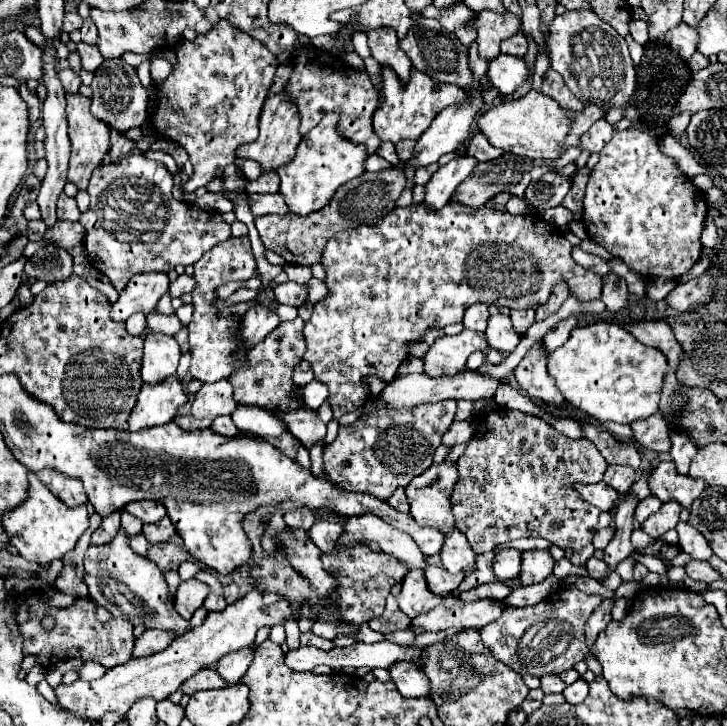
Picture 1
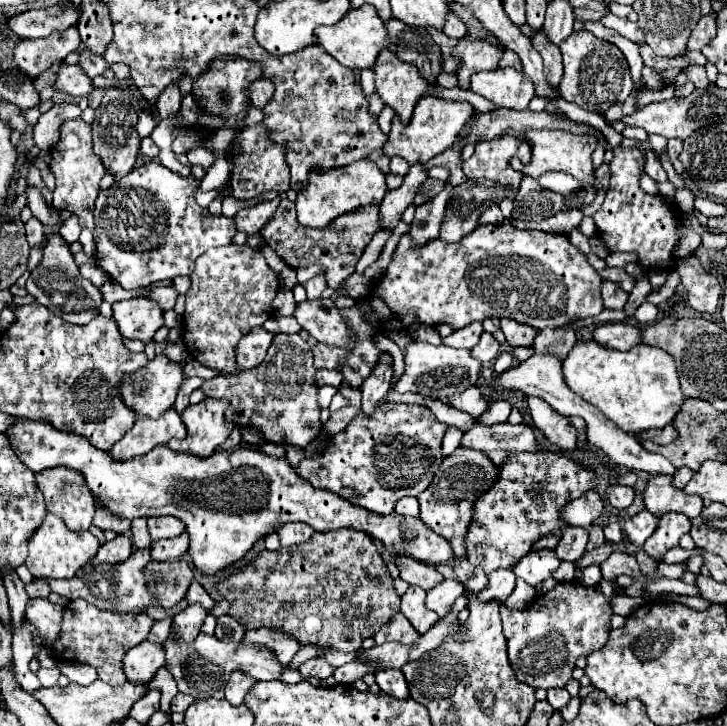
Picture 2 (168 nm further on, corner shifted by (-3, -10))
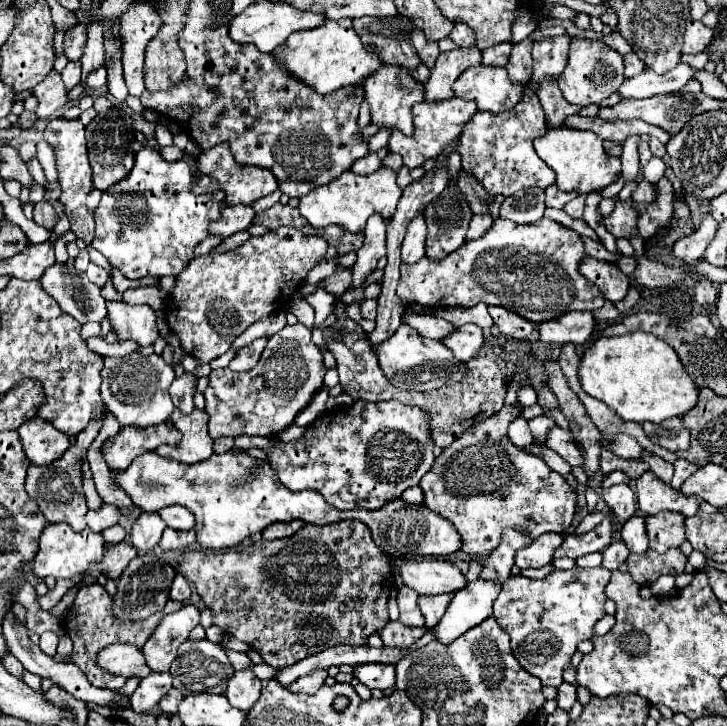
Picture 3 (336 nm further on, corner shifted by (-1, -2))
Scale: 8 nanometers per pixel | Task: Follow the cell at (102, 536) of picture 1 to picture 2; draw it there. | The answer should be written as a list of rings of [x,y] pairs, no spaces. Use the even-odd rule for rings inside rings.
[[[118,536],[112,542],[106,542],[100,546],[98,556],[94,558],[92,564],[122,564],[124,560],[128,560],[132,554],[132,542],[126,536]]]

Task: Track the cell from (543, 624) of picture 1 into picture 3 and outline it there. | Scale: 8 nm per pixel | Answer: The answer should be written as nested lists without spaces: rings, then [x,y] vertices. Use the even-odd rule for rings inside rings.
[[[572,568],[572,570],[554,570],[544,580],[530,580],[524,576],[508,578],[502,584],[500,596],[494,602],[494,618],[510,634],[512,654],[520,666],[532,676],[540,678],[542,686],[558,688],[562,680],[562,670],[570,664],[572,654],[576,652],[578,642],[590,640],[594,636],[594,624],[606,614],[604,612],[604,586],[610,580],[610,570],[606,568]]]

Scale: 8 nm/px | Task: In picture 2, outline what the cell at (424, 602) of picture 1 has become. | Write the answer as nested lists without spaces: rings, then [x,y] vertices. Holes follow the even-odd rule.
[[[410,586],[406,590],[406,594],[400,598],[400,606],[402,606],[402,614],[408,618],[408,622],[420,632],[420,634],[426,634],[436,622],[436,614],[432,614],[432,610],[426,608],[424,604],[424,598],[426,598],[426,592],[416,588],[416,586]]]

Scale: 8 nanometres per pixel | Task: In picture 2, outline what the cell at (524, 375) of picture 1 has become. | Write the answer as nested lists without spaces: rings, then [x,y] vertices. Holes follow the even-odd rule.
[[[528,398],[528,410],[532,414],[534,426],[562,452],[572,452],[576,448],[576,428],[568,422],[568,418],[556,414],[552,406],[548,406],[542,398]]]

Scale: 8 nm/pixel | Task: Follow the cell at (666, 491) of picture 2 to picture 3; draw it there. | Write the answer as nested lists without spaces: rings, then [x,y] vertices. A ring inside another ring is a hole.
[[[644,472],[636,480],[636,498],[638,498],[638,508],[644,516],[658,514],[662,510],[672,510],[684,516],[692,516],[698,510],[698,498],[686,498],[680,490],[662,484],[662,480],[654,472]]]

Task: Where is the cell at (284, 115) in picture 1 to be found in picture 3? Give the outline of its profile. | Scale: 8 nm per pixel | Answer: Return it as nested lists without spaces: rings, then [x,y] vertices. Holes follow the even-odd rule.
[[[222,142],[222,146],[214,146],[210,150],[202,150],[202,154],[198,156],[198,174],[208,174],[212,178],[218,180],[220,190],[224,190],[226,194],[226,204],[252,204],[254,200],[272,194],[274,190],[278,190],[278,180],[274,178],[274,174],[270,174],[270,170],[262,170],[262,166],[238,166],[238,162],[234,162],[234,156],[230,154],[230,146],[226,146],[226,142]]]

